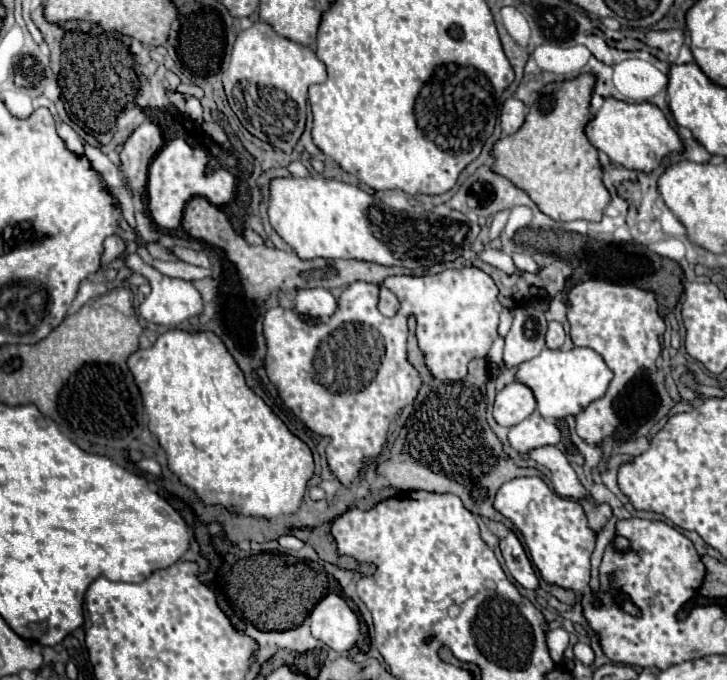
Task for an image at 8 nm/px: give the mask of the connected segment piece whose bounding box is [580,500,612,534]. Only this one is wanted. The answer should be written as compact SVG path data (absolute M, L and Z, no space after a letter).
M580 500L580 506L588 518L590 530L596 534L606 526L606 522L612 516L612 508L608 504L590 504L588 500Z

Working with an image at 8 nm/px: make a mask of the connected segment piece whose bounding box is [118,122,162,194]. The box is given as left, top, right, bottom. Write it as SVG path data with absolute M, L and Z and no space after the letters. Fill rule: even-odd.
M144 122L118 150L122 172L126 174L128 186L132 190L138 190L140 194L144 192L150 160L158 154L160 148L162 148L160 128L154 122Z

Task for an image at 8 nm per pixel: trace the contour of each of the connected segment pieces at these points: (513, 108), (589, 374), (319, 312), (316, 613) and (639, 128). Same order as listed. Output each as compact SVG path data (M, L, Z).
M508 98L502 104L502 114L500 114L502 134L514 134L522 126L524 118L526 118L526 106L516 98Z
M544 348L536 358L522 362L516 368L516 382L526 384L534 398L536 410L542 418L566 418L576 416L592 400L598 400L606 394L612 380L610 368L604 360L590 348L572 348L572 350L548 350Z
M326 288L298 290L296 310L312 318L330 318L336 312L336 298Z
M328 594L322 598L312 610L308 622L312 636L328 644L338 654L348 652L360 638L358 616L338 594Z
M604 98L602 108L586 124L586 136L592 142L592 146L604 152L612 162L638 172L650 172L660 164L660 160L668 152L682 150L682 142L676 130L668 124L660 108L650 102L630 104L616 98Z

